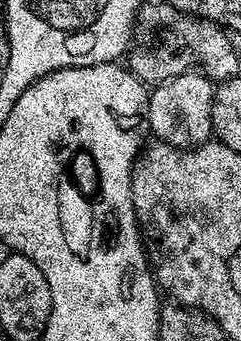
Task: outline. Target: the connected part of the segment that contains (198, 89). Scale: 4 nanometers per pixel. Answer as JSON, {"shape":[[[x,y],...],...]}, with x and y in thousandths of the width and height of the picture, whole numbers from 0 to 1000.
{"shape":[[[793,202],[651,246],[618,270],[606,355],[614,384],[643,411],[705,419],[718,431],[793,434],[876,405],[871,334],[892,246],[834,205]]]}

